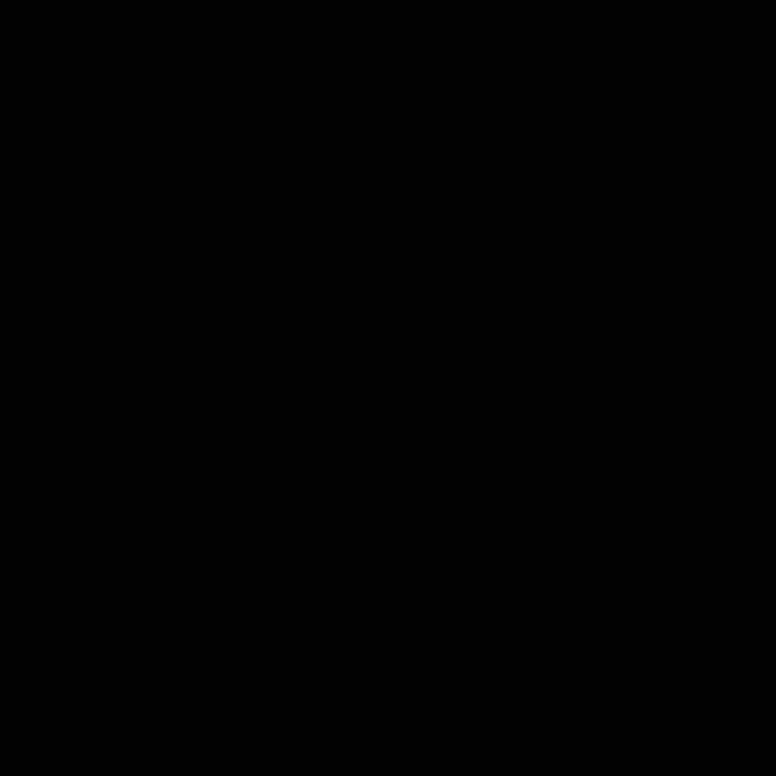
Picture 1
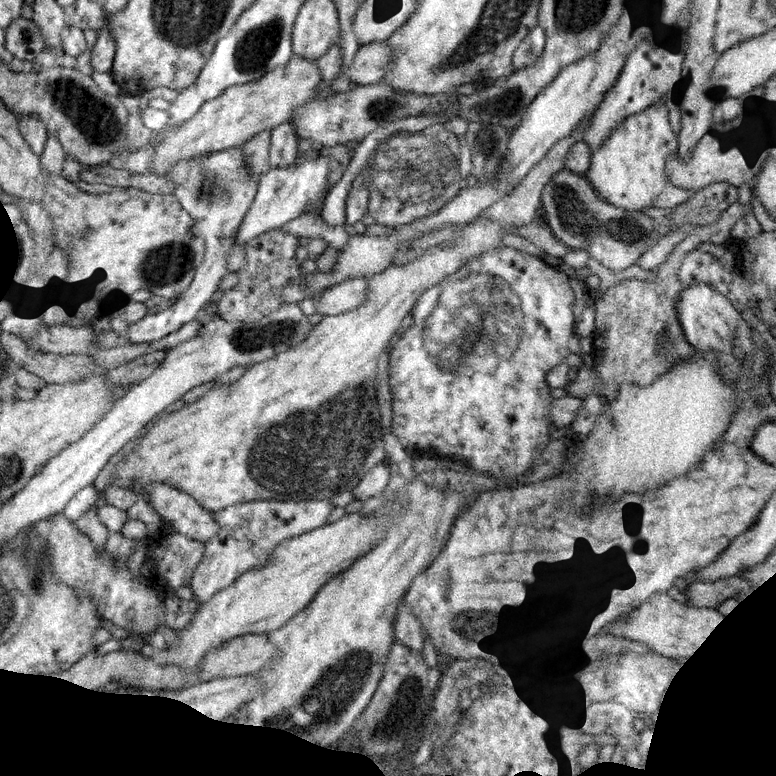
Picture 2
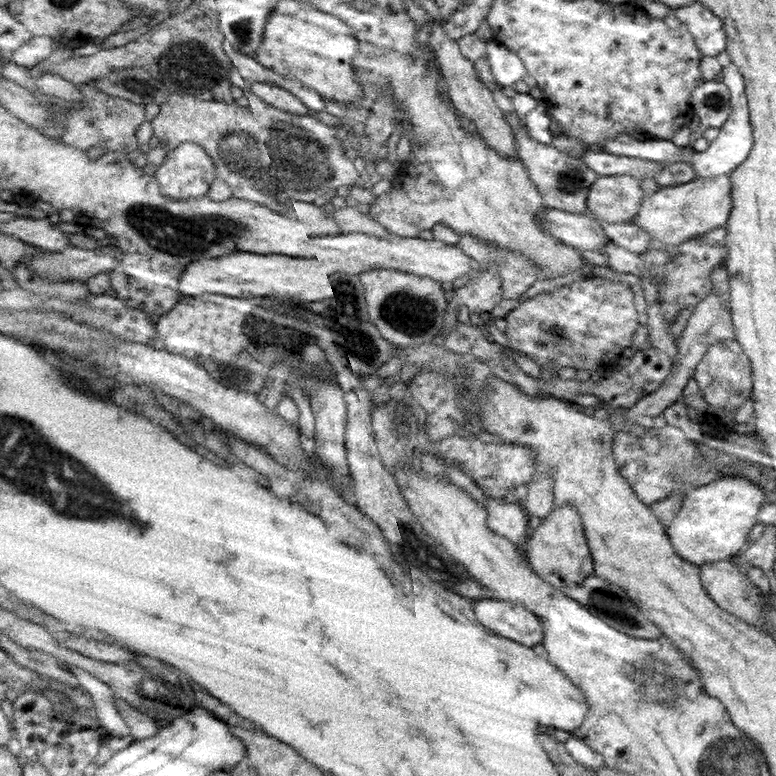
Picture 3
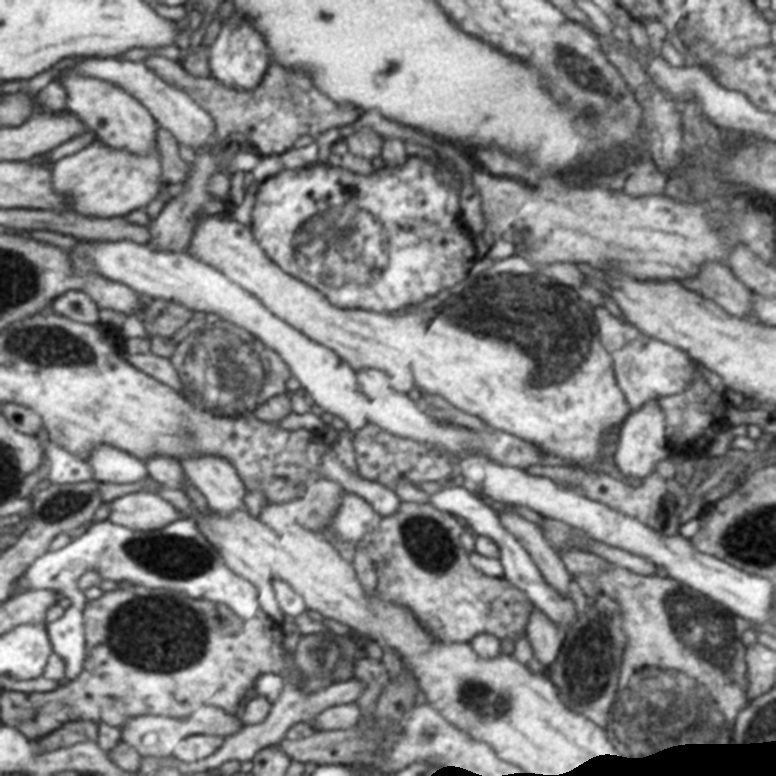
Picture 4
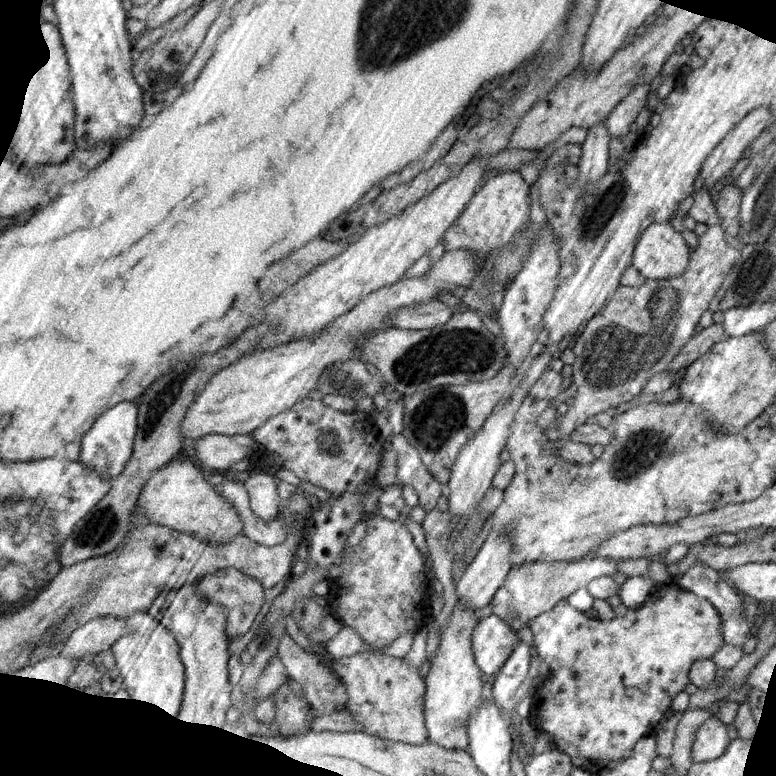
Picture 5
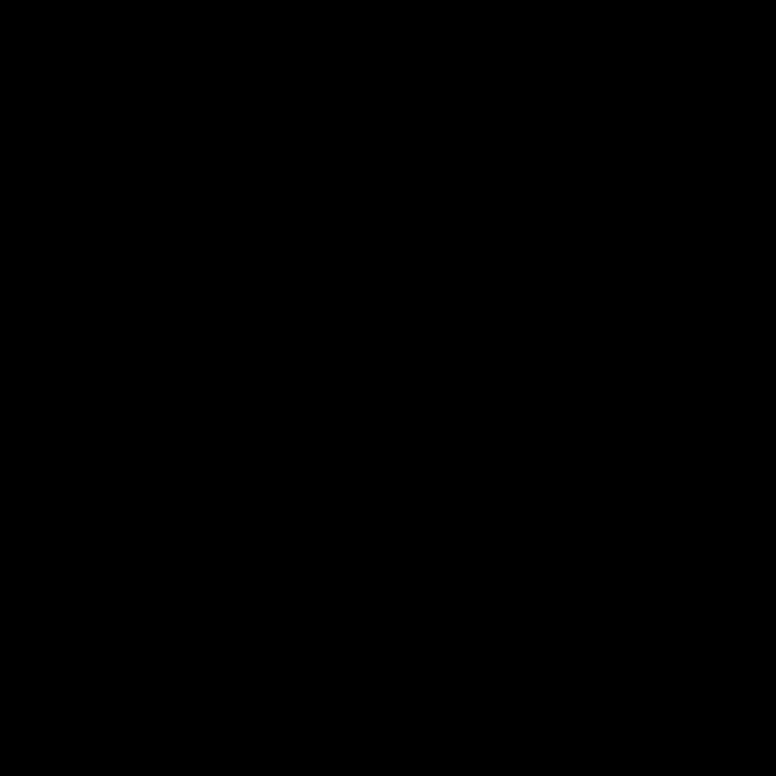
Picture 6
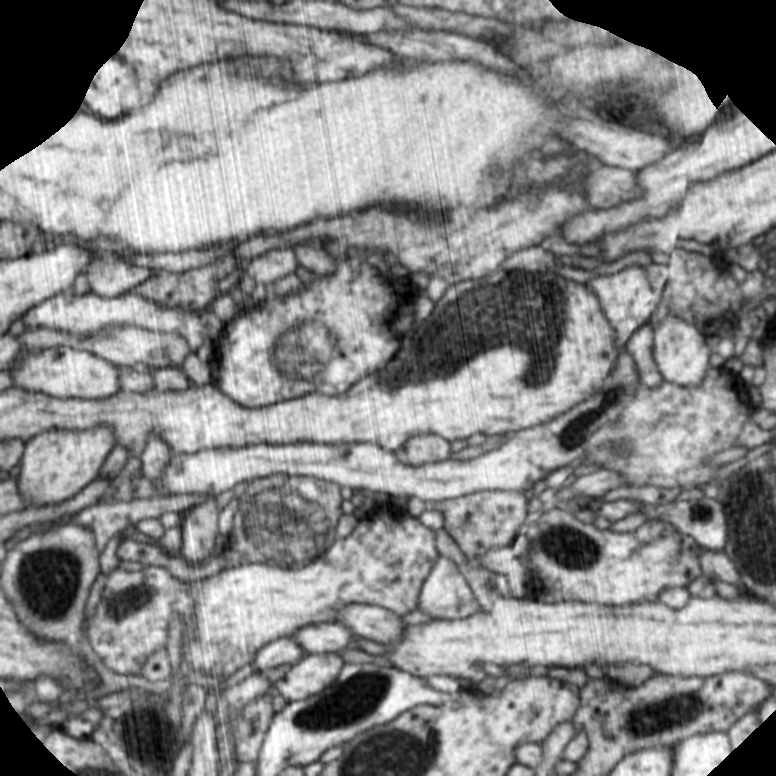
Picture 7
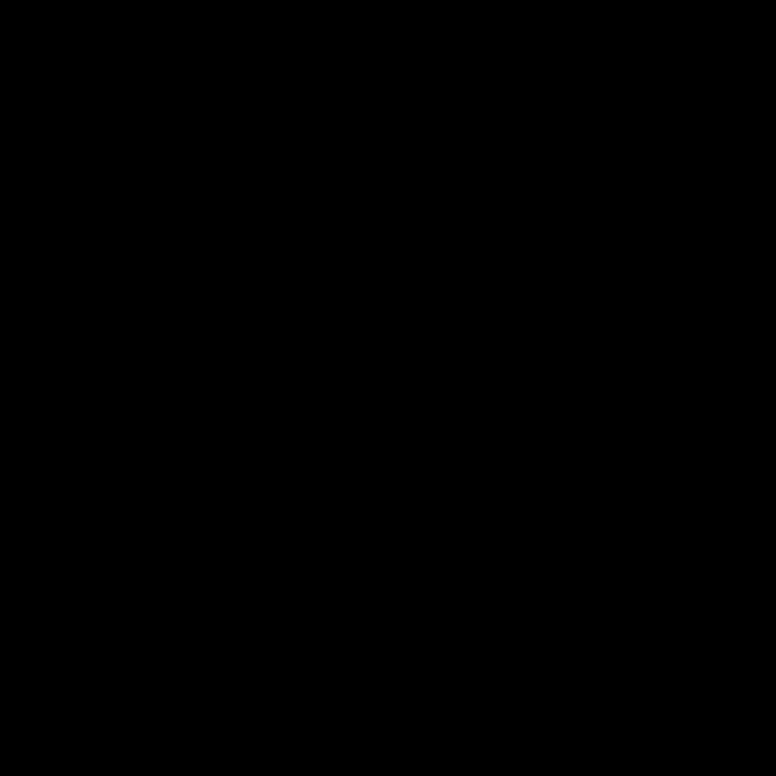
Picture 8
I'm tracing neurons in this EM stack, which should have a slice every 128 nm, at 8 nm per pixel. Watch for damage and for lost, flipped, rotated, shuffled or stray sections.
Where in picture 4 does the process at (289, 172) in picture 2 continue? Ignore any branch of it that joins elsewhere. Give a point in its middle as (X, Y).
(386, 501)

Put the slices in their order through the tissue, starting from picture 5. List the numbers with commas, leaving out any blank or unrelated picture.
5, 3, 7, 4, 2

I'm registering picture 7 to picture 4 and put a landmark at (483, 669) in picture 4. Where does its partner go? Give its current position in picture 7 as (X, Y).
(677, 615)

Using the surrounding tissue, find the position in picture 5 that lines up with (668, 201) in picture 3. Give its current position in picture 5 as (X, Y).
(467, 702)

